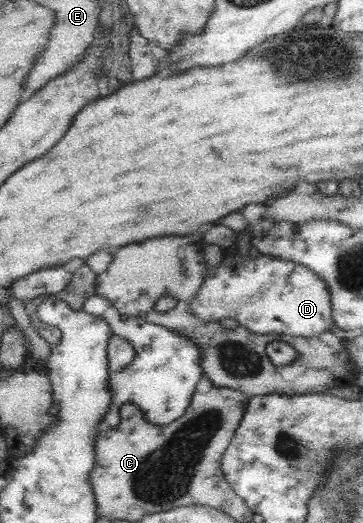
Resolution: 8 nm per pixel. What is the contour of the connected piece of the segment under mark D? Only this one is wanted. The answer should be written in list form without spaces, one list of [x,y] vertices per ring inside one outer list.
[[[225,249],[221,265],[209,266],[202,290],[192,299],[190,306],[192,312],[206,322],[221,321],[223,317],[228,317],[258,334],[284,333],[295,337],[315,337],[329,330],[334,322],[330,286],[310,267],[254,252],[239,260],[237,250],[231,257],[229,250]]]

